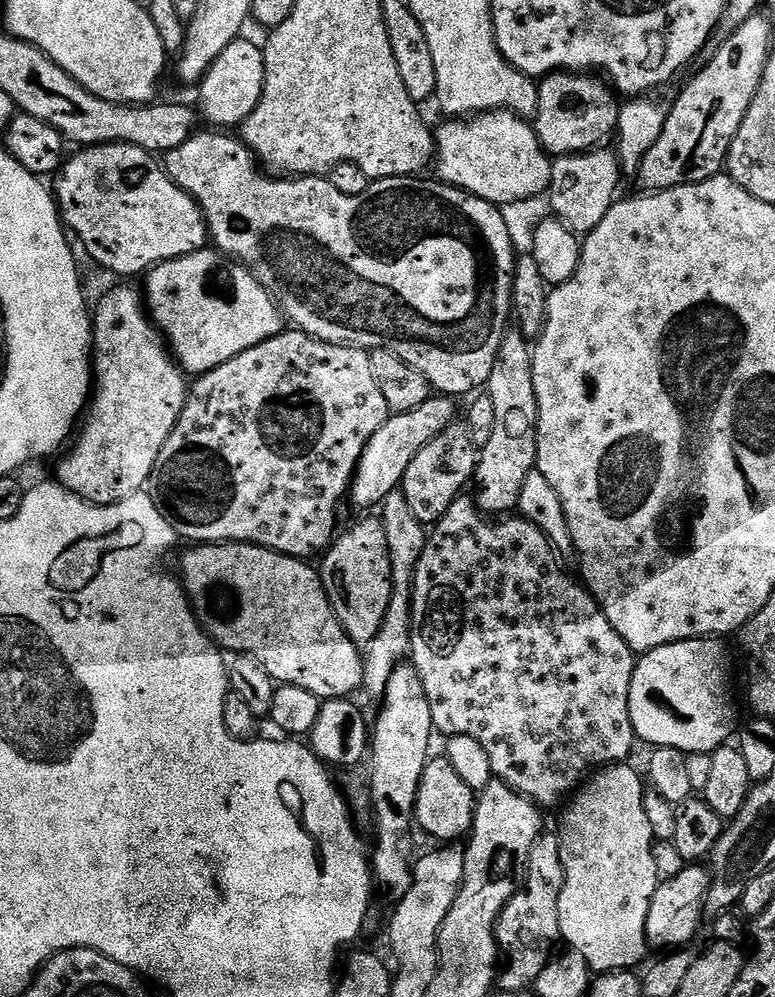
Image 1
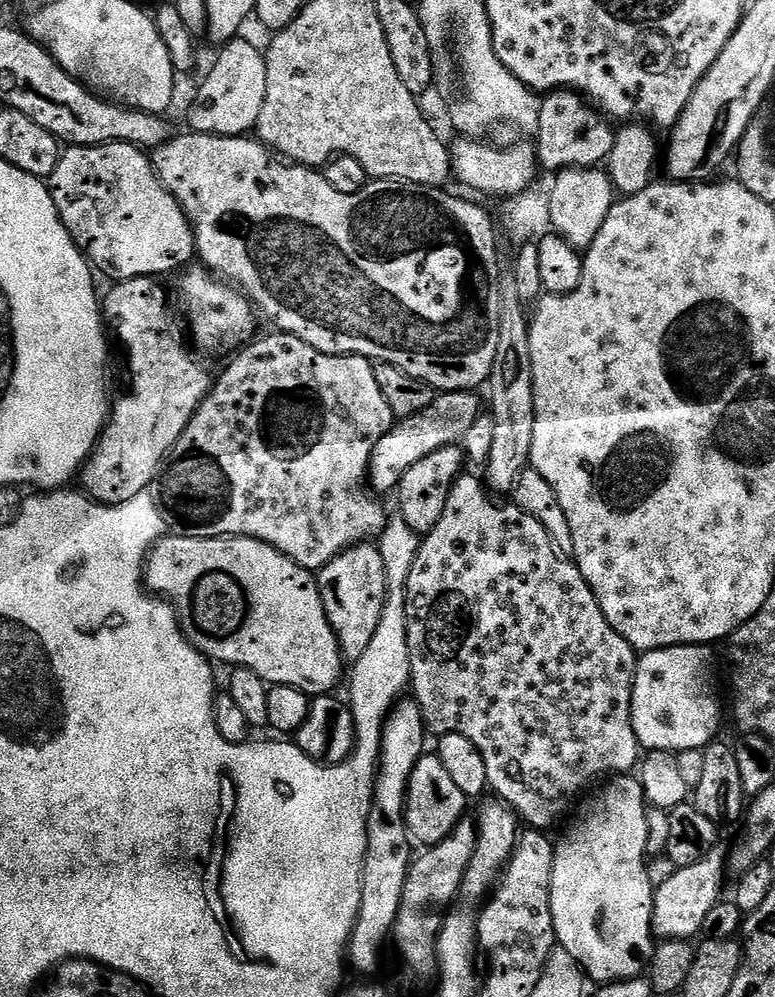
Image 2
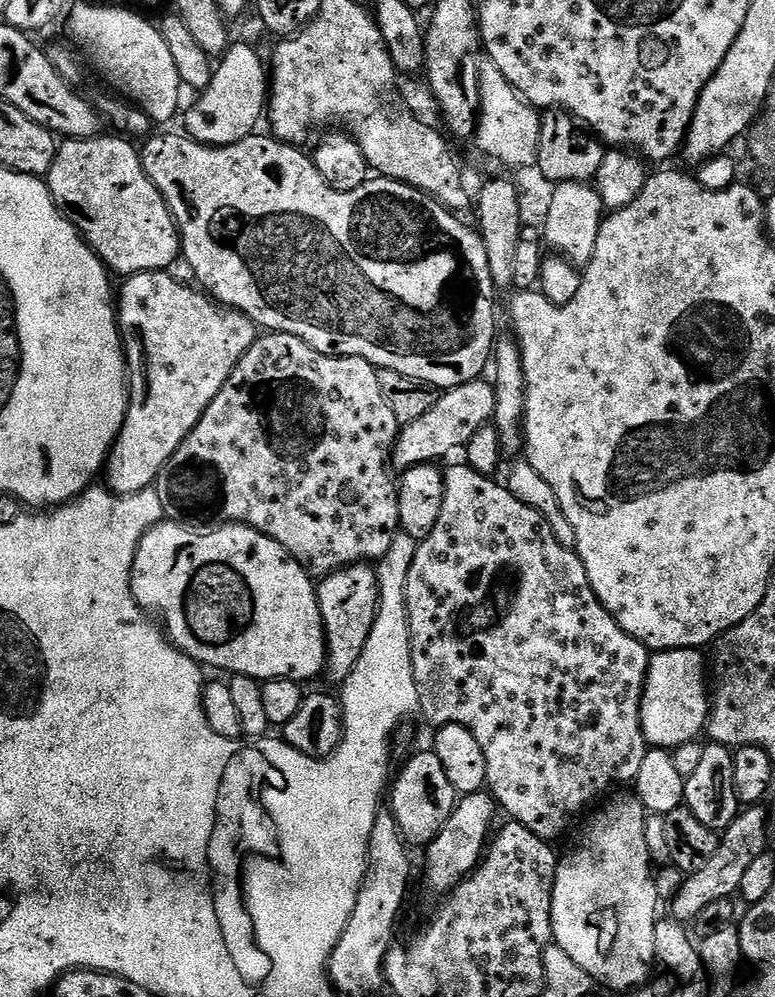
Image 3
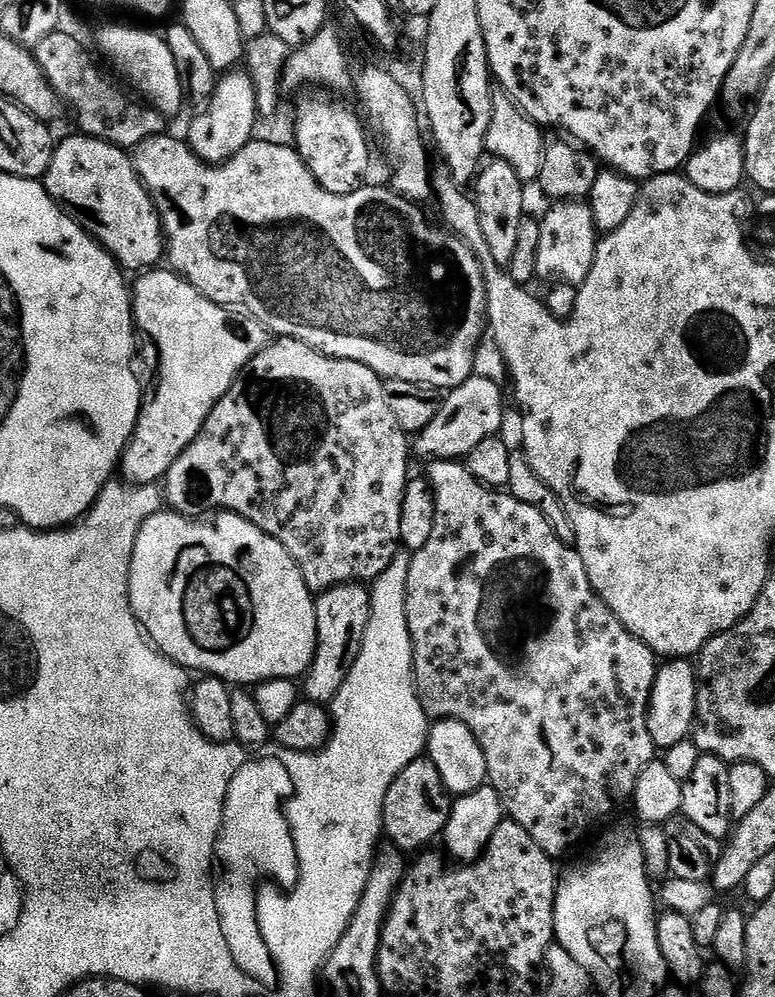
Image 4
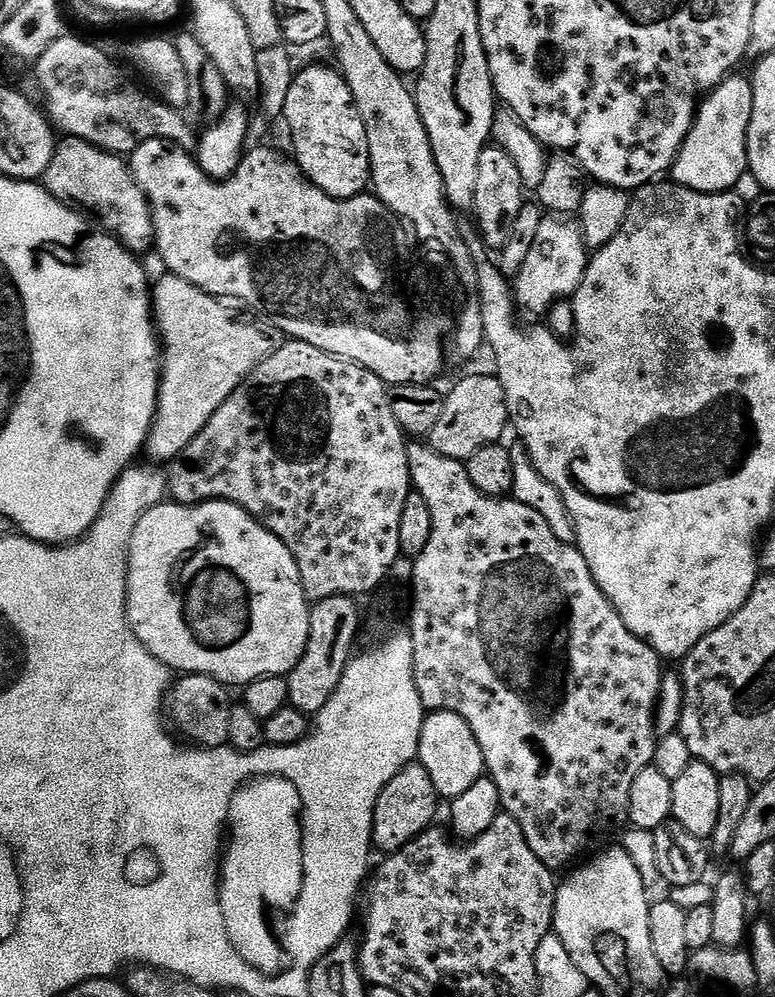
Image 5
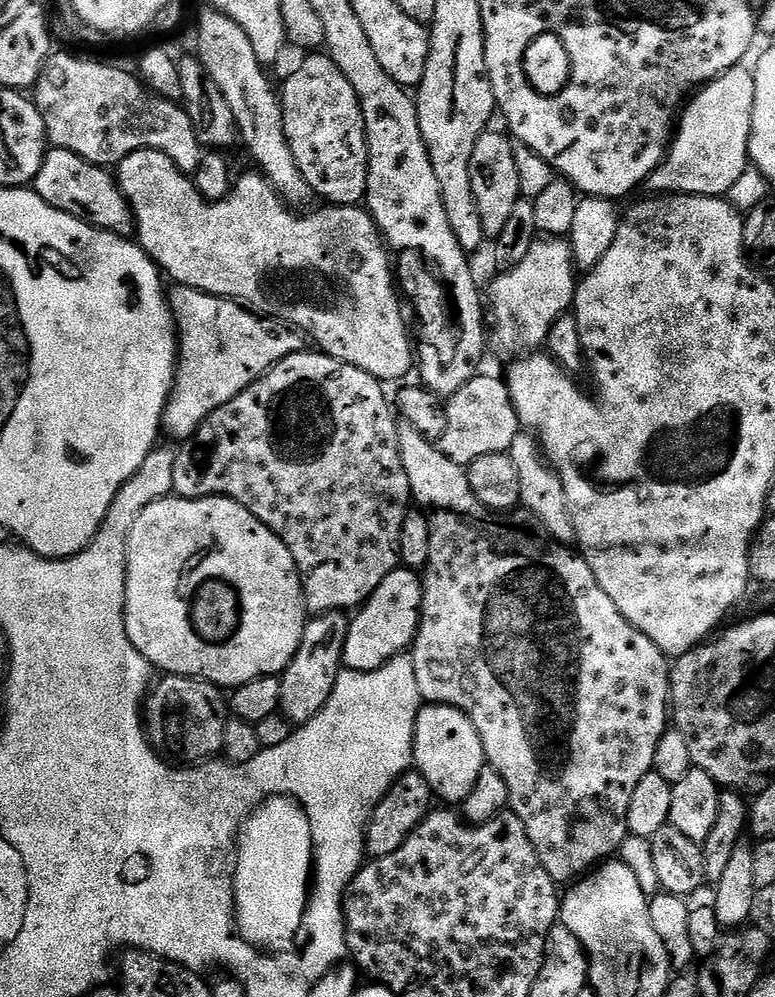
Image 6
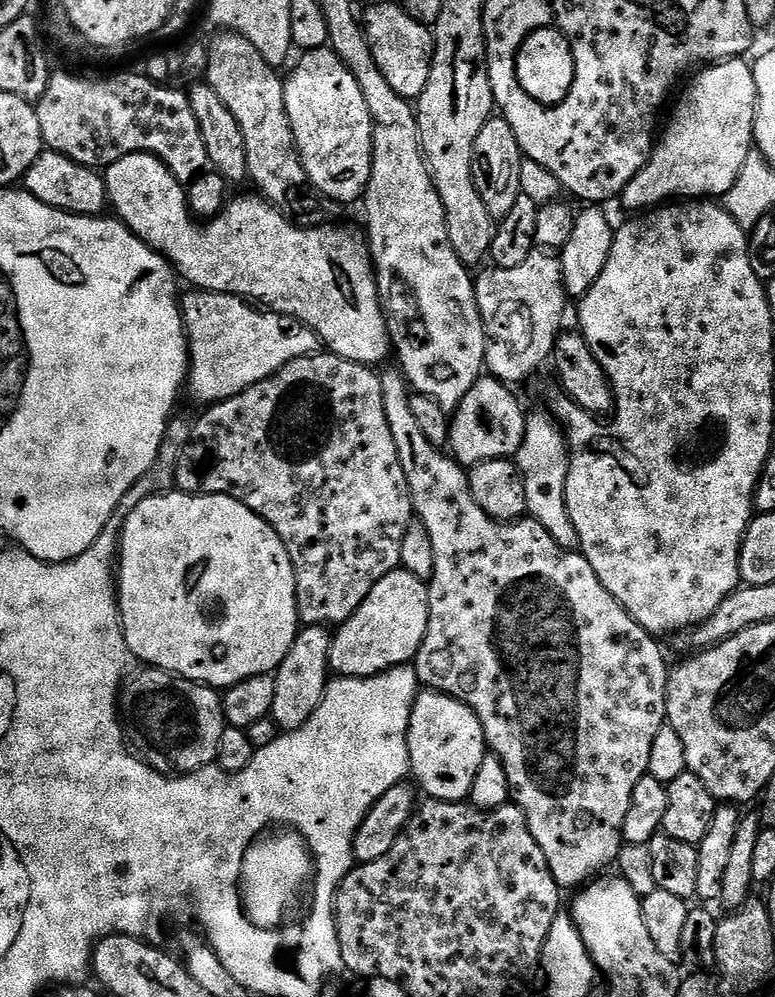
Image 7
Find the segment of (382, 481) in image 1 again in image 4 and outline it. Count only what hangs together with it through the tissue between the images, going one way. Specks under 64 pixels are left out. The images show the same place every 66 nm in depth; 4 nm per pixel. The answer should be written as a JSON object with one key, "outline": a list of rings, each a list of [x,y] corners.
{"outline":[[[473,374],[443,397],[438,414],[434,414],[430,424],[422,431],[415,433],[414,452],[415,455],[417,452],[420,456],[428,456],[429,461],[456,462],[467,458],[478,442],[497,435],[503,424],[504,396],[499,386],[488,376]]]}

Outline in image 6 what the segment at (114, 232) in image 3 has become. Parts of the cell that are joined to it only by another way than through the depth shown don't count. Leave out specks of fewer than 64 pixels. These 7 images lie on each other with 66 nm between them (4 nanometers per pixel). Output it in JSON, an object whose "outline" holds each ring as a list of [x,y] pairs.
{"outline":[[[49,147],[36,175],[34,191],[50,206],[85,220],[95,228],[105,228],[107,232],[116,232],[119,236],[133,235],[132,207],[120,192],[115,175],[109,169],[86,162],[86,158],[78,158],[78,154],[70,150]]]}

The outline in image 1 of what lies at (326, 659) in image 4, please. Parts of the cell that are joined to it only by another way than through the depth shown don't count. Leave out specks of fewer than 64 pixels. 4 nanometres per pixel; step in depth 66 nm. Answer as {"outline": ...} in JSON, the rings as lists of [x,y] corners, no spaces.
{"outline":[[[383,519],[358,521],[349,532],[342,532],[333,539],[331,548],[323,553],[320,562],[320,581],[342,630],[357,646],[367,646],[378,630],[382,630],[392,597],[390,546],[386,542]]]}

